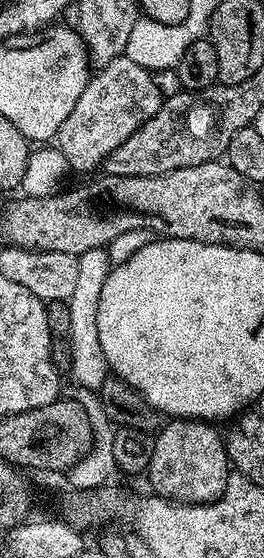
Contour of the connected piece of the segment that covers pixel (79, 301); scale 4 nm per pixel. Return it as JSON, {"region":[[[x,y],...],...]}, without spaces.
{"region":[[[103,247],[90,249],[78,257],[78,281],[74,293],[66,300],[70,309],[70,353],[72,354],[72,369],[70,378],[80,386],[99,392],[100,387],[110,377],[110,368],[102,353],[102,341],[98,341],[98,301],[102,287],[110,270],[108,252]]]}

